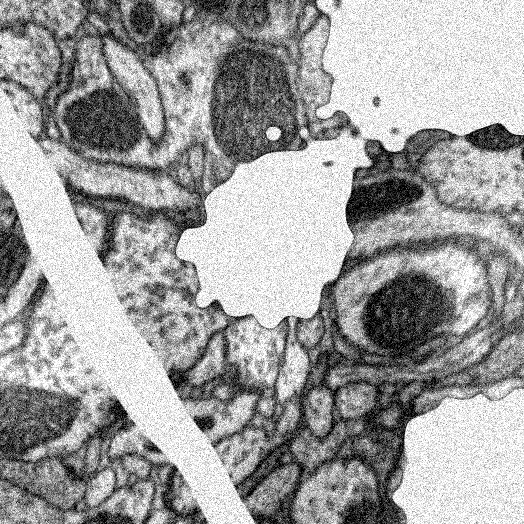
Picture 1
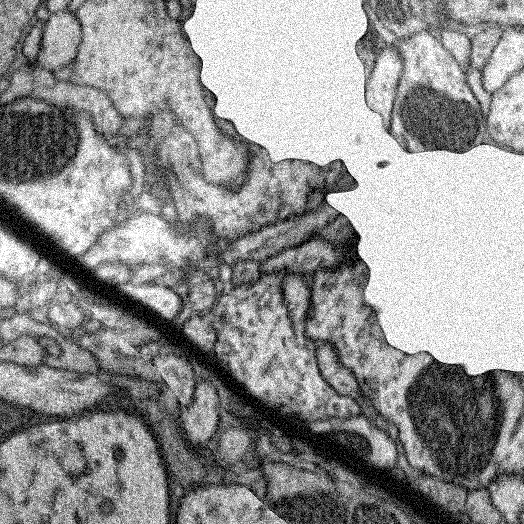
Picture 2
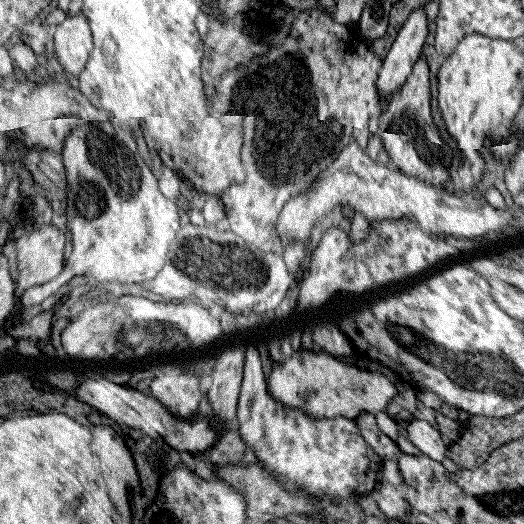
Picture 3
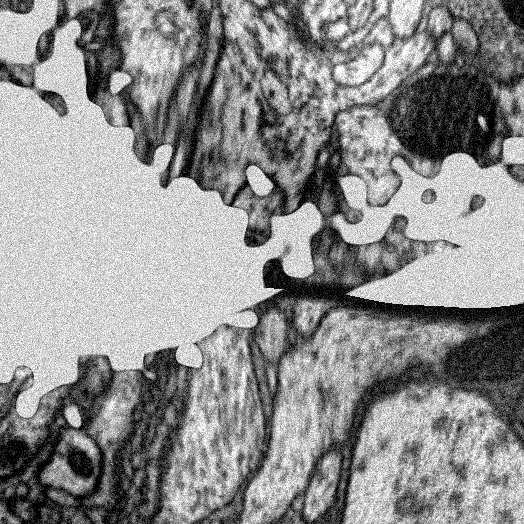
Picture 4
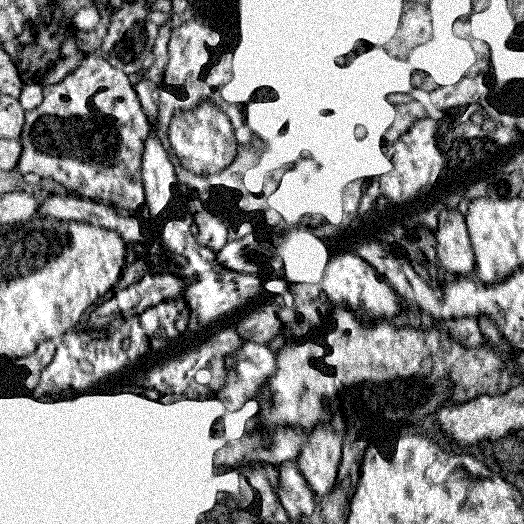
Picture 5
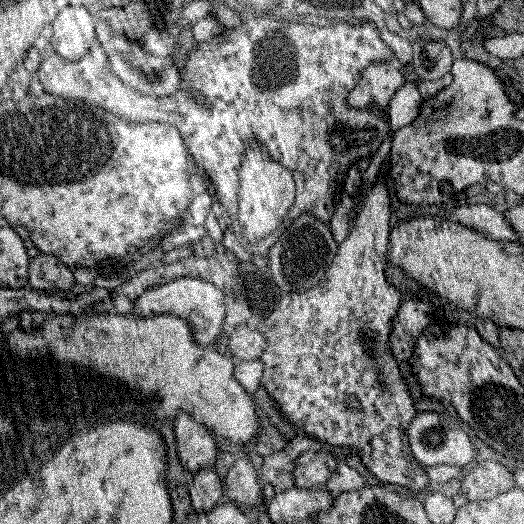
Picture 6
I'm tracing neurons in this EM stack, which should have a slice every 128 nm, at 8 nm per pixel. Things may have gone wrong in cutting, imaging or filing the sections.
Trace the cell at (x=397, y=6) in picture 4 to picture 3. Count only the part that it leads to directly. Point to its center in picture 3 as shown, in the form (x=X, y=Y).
(x=74, y=40)

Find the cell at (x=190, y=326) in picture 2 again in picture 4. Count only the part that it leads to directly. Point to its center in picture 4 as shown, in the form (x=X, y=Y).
(x=270, y=333)

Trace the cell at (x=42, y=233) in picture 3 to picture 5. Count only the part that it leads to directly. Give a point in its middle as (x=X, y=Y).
(x=453, y=245)

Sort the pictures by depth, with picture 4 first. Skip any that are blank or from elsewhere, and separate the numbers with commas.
4, 6, 5, 2, 1, 3

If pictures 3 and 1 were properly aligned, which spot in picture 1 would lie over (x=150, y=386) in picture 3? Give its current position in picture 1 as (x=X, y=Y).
(x=394, y=389)

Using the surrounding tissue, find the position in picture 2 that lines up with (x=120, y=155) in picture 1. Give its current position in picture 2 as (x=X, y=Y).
(x=415, y=142)

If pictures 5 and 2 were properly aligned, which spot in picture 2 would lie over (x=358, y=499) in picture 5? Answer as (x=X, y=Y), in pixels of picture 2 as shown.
(x=166, y=459)

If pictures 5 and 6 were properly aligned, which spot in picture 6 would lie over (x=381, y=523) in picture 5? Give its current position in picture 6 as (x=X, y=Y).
(x=119, y=512)

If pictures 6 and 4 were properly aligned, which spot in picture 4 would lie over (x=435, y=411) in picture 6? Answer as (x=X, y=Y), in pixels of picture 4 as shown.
(x=97, y=440)

